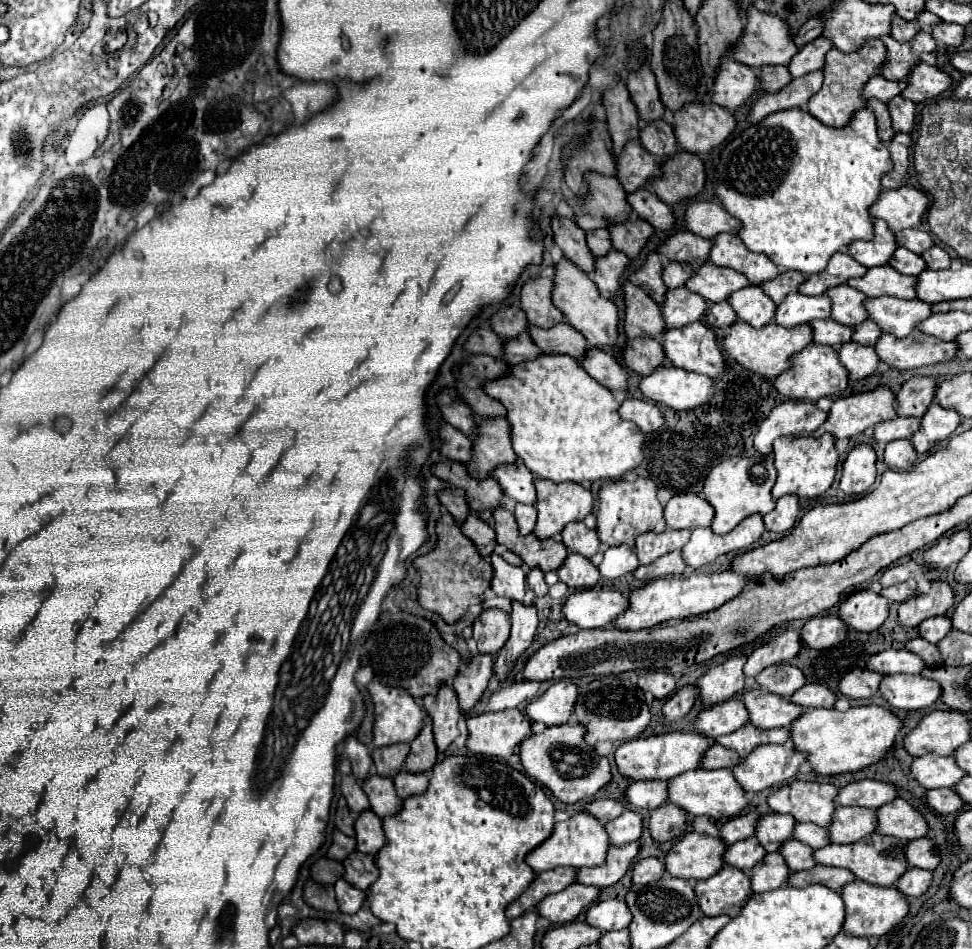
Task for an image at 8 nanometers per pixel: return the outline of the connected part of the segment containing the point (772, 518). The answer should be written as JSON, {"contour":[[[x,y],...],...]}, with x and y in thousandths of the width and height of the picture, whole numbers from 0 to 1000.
{"contour":[[[808,522],[806,526],[799,526],[797,536],[787,543],[787,555],[797,562],[808,562],[816,557],[820,543],[822,543],[822,524]]]}

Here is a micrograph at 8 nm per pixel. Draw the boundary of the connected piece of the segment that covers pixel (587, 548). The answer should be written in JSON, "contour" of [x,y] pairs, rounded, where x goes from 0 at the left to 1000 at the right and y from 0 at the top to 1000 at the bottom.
{"contour":[[[600,549],[583,551],[581,557],[577,560],[577,566],[579,566],[579,572],[585,576],[585,581],[598,583],[602,587],[608,587],[616,576],[614,560],[602,555]]]}

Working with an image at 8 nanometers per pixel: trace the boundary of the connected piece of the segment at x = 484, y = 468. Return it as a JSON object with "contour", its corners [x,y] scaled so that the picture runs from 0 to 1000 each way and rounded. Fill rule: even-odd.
{"contour":[[[520,439],[497,442],[491,446],[489,465],[485,473],[485,486],[480,490],[480,498],[489,505],[503,503],[507,492],[517,488],[528,488],[532,479],[526,473],[524,446]]]}

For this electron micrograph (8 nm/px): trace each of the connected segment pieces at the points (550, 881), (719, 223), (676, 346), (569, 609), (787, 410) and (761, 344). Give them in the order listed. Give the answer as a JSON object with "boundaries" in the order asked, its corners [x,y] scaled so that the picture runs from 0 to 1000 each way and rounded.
{"boundaries":[[[[573,914],[573,916],[567,916],[567,918],[552,920],[550,926],[546,928],[546,933],[528,952],[522,954],[520,966],[530,968],[530,966],[534,966],[542,960],[548,960],[550,954],[559,945],[579,939],[579,935],[587,933],[590,928],[592,928],[592,916],[590,914]]],[[[709,212],[703,227],[703,237],[707,243],[713,243],[725,252],[734,252],[744,243],[758,246],[760,239],[758,231],[744,222],[744,218],[736,212]]],[[[709,340],[699,347],[686,345],[680,351],[680,366],[692,387],[729,397],[746,393],[746,378],[738,366],[736,351],[723,340]]],[[[598,621],[583,629],[579,635],[579,648],[596,663],[624,661],[645,642],[645,629],[637,623],[622,621]]],[[[806,423],[799,427],[791,439],[781,448],[781,454],[777,458],[777,473],[783,479],[793,479],[795,475],[795,465],[803,458],[814,458],[814,460],[828,460],[836,458],[849,442],[851,433],[845,433],[841,427],[830,425],[830,423]]],[[[758,338],[750,345],[750,351],[742,357],[744,364],[744,372],[760,383],[764,389],[773,391],[773,393],[781,393],[789,399],[795,399],[797,395],[801,395],[803,391],[808,391],[812,387],[810,378],[824,370],[826,366],[830,366],[830,361],[834,361],[834,345],[832,342],[822,342],[822,345],[801,345],[799,340],[789,340],[783,347],[777,347],[764,338]]]]}

